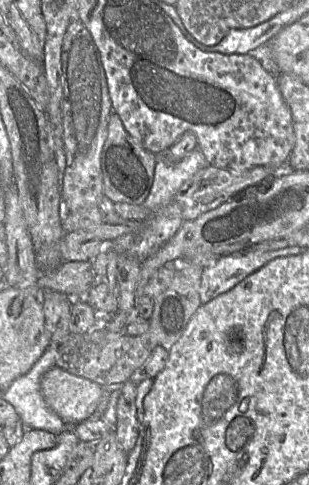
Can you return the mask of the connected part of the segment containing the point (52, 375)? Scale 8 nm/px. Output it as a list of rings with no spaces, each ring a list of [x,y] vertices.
[[[56,365],[42,375],[40,389],[47,406],[72,426],[94,418],[103,393],[100,384],[72,375]]]

